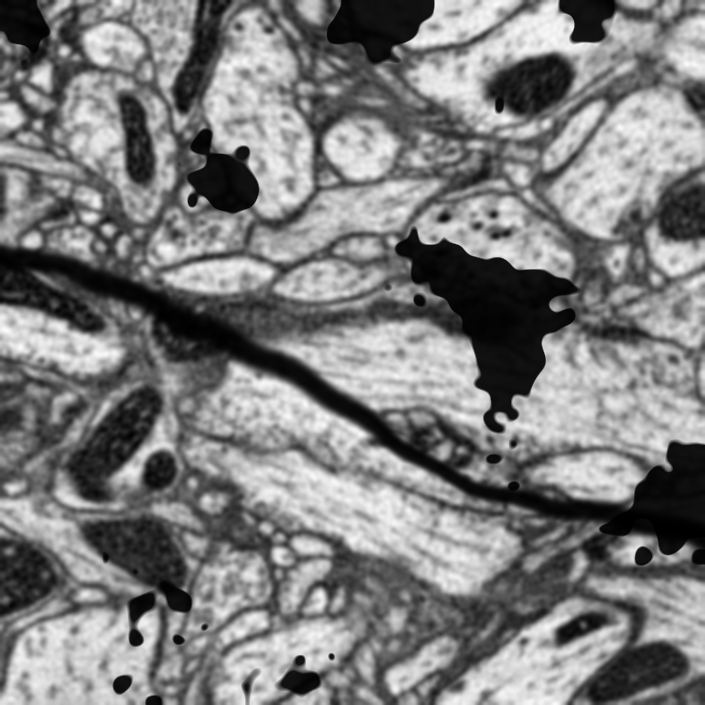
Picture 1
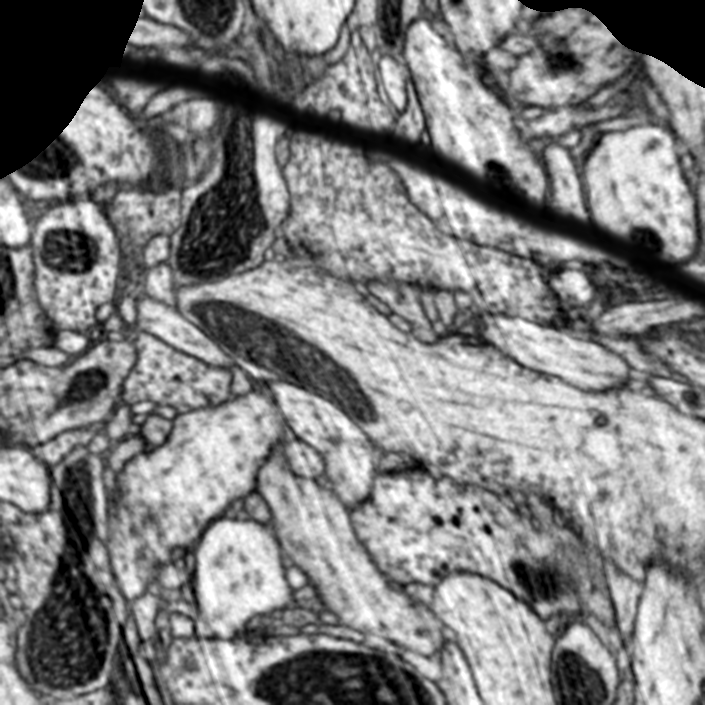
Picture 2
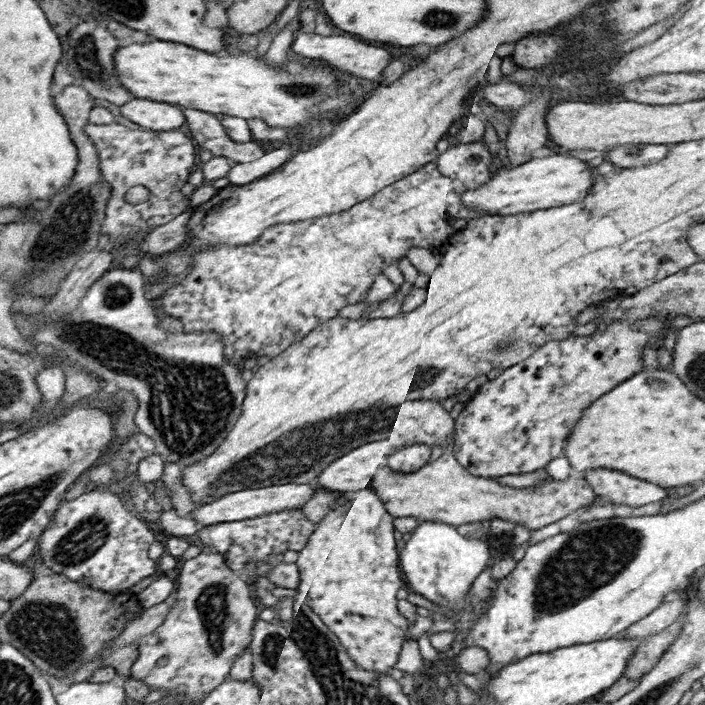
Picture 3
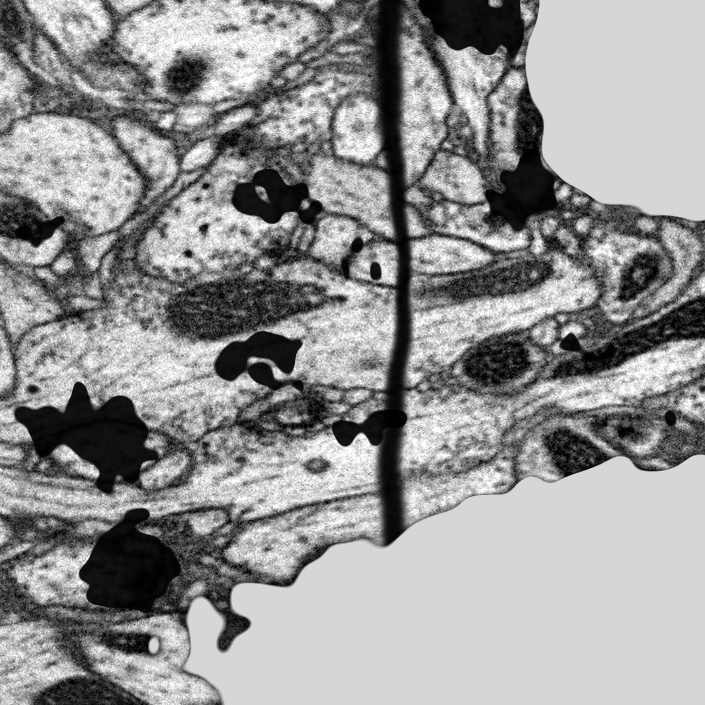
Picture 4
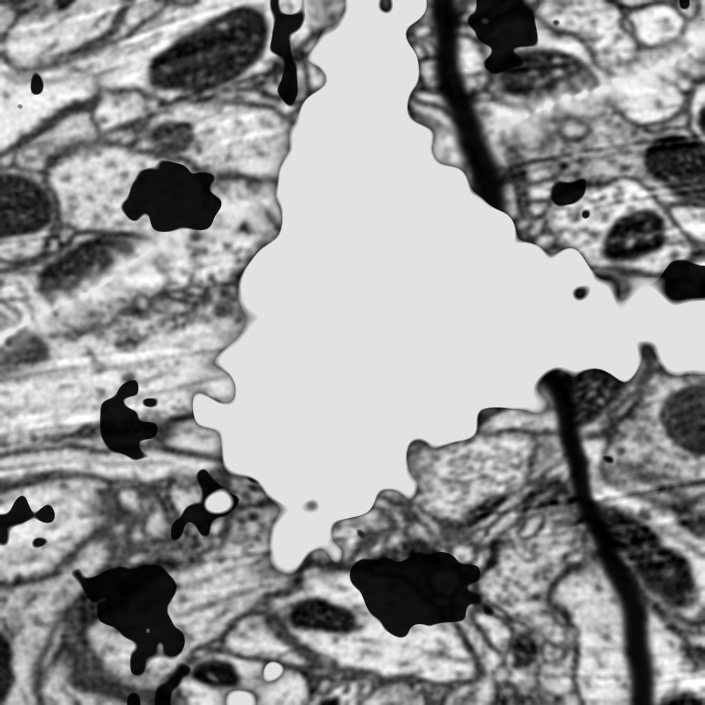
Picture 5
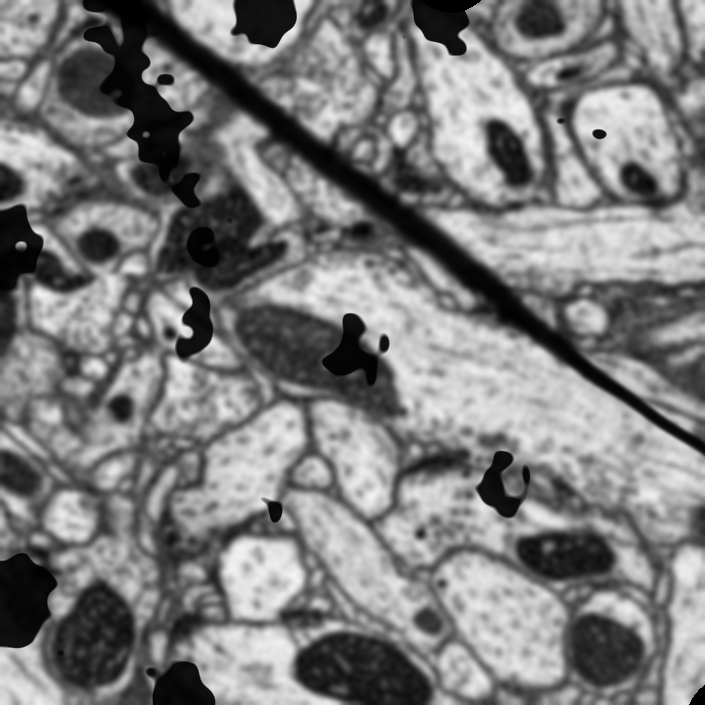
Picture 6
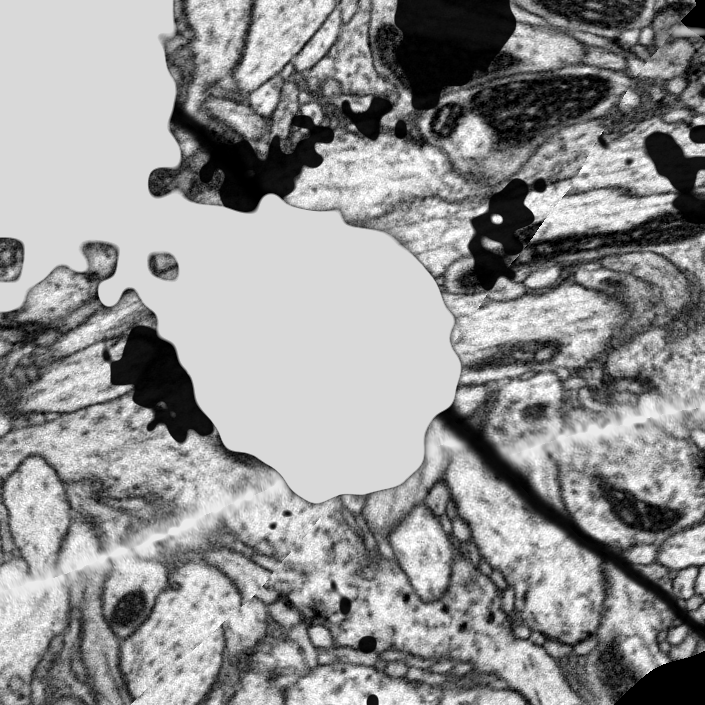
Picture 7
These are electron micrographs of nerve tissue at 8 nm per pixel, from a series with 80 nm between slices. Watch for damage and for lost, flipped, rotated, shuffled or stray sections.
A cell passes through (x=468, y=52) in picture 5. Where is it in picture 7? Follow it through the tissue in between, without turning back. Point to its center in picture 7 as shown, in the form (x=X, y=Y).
(x=703, y=542)

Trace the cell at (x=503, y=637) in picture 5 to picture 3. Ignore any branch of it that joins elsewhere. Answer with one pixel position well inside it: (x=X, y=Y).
(x=152, y=116)

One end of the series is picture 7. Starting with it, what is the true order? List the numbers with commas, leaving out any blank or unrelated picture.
7, 4, 1, 3, 2, 6, 5

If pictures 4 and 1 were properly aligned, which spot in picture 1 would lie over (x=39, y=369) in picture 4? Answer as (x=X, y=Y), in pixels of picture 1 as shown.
(x=672, y=393)

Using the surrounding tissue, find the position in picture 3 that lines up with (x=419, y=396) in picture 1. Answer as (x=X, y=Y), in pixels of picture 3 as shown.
(x=436, y=288)

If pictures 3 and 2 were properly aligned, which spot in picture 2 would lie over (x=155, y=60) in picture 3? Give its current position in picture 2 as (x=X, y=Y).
(x=431, y=48)

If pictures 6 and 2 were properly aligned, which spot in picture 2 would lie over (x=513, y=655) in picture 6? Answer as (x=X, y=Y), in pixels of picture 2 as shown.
(x=505, y=680)

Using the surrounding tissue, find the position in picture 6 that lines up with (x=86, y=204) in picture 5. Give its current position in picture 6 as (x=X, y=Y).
(x=536, y=617)

